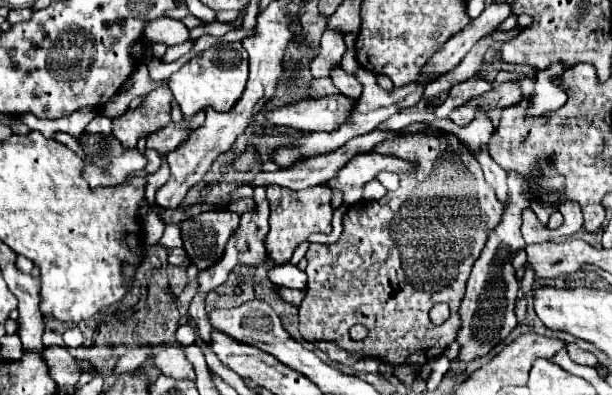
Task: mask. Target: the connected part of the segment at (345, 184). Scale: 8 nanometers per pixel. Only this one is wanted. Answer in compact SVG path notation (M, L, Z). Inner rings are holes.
M361 153L353 157L353 161L349 161L331 181L327 181L327 185L343 193L345 205L355 205L363 197L363 185L375 179L375 175L383 169L399 173L399 171L411 171L413 165L389 155Z

